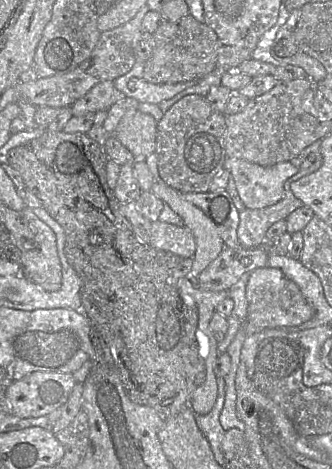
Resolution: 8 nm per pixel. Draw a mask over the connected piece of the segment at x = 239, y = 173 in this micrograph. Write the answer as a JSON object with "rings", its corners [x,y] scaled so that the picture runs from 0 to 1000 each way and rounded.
{"rings":[[[687,335],[675,358],[702,377],[717,414],[747,446],[786,446],[843,429],[855,420],[858,388],[901,365],[873,343],[783,354]]]}

